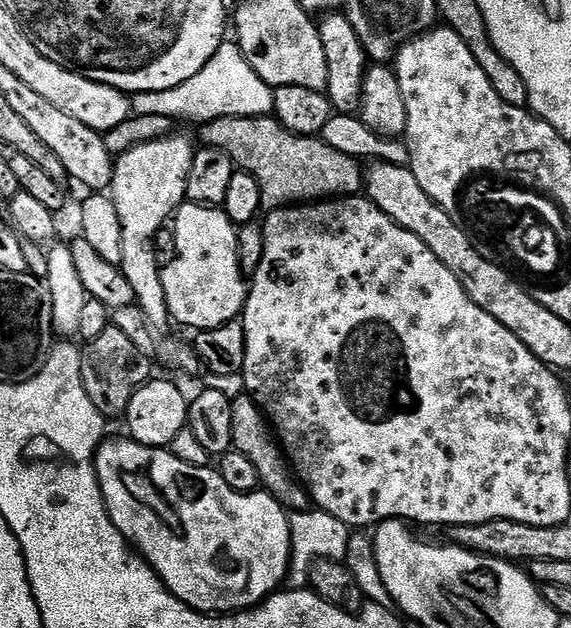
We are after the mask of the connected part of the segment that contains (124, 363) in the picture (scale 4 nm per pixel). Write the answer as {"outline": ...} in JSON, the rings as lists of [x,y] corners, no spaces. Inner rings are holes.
{"outline":[[[114,323],[105,327],[97,339],[86,342],[81,349],[81,383],[85,383],[85,391],[89,399],[93,399],[93,407],[105,419],[122,418],[127,412],[133,395],[148,381],[152,380],[152,358],[141,351],[119,330]]]}

